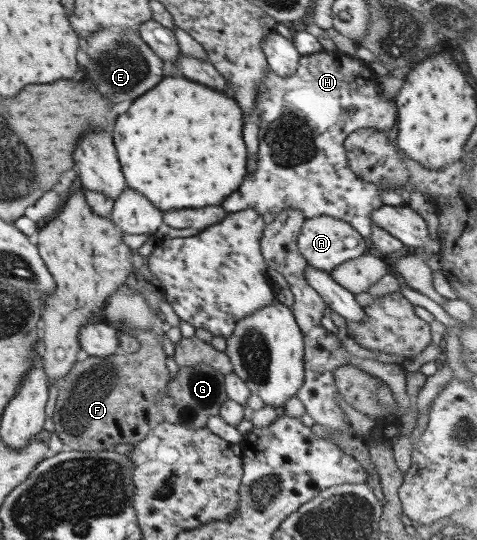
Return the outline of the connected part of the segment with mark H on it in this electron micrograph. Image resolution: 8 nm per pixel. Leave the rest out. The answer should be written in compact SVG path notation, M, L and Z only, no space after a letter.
M337 49L330 52L325 50L317 53L310 53L309 55L302 55L300 57L297 69L288 76L280 76L276 74L271 68L267 68L260 81L260 86L256 91L256 109L258 109L258 159L256 159L256 167L251 169L243 179L242 184L236 192L228 195L220 206L229 214L238 212L244 209L254 209L262 216L269 212L273 215L281 214L283 210L295 208L304 215L305 219L318 218L319 216L327 216L335 219L342 219L344 222L349 222L364 238L369 238L372 232L372 223L370 220L371 210L379 207L382 203L382 193L385 190L395 190L396 187L392 184L371 184L366 180L361 180L350 168L344 141L347 136L353 131L361 128L375 128L379 131L388 131L393 127L393 124L398 119L398 109L396 108L395 100L391 99L389 95L382 95L378 91L378 76L373 73L369 65L363 60L356 58L354 55L349 56Z

